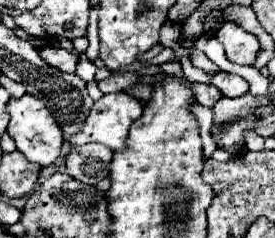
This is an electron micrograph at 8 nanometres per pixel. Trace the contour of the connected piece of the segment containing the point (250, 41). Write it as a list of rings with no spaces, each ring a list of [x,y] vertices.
[[[235,21],[221,23],[215,31],[215,37],[227,53],[227,59],[239,65],[253,65],[255,55],[259,51],[259,39],[253,33],[247,33]]]

